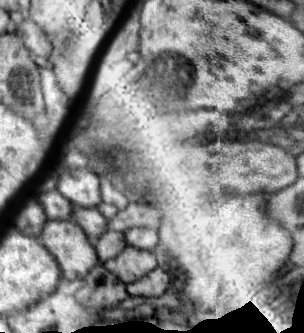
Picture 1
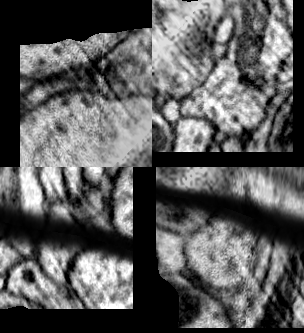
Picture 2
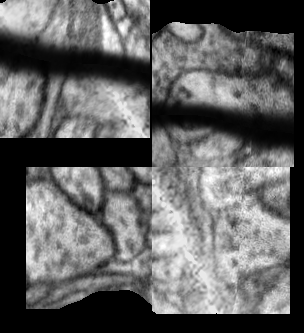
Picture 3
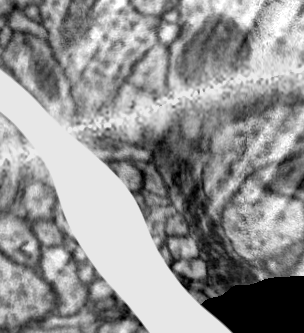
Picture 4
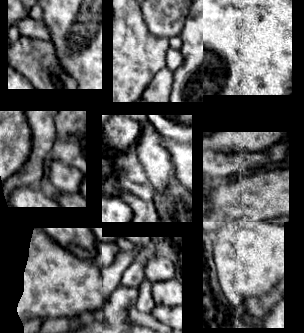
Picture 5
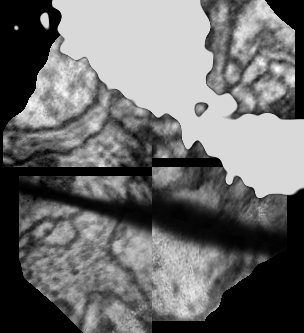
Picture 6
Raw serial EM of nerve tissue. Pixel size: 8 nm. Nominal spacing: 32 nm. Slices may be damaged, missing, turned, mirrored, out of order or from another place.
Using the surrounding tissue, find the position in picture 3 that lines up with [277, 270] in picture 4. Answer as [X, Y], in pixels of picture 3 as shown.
[254, 296]

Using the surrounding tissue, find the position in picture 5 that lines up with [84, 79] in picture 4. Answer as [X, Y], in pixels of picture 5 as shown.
[94, 78]

